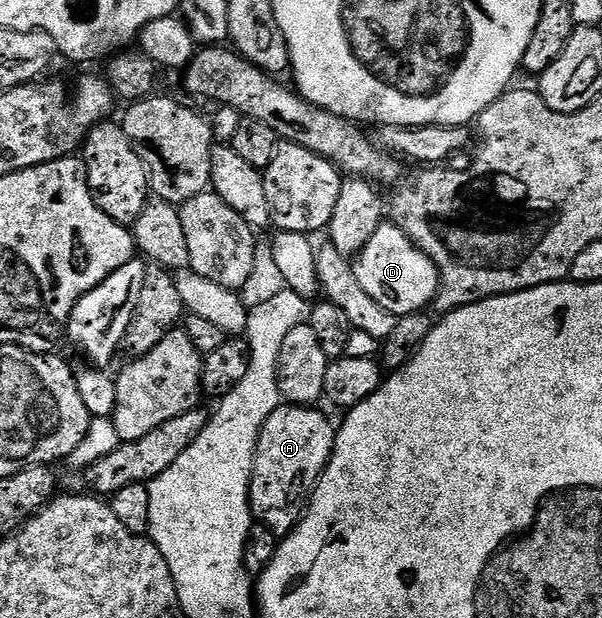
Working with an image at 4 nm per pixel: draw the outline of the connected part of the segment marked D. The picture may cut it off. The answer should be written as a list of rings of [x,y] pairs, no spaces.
[[[393,222],[380,225],[353,261],[354,273],[368,296],[396,317],[429,309],[440,291],[438,268]]]

